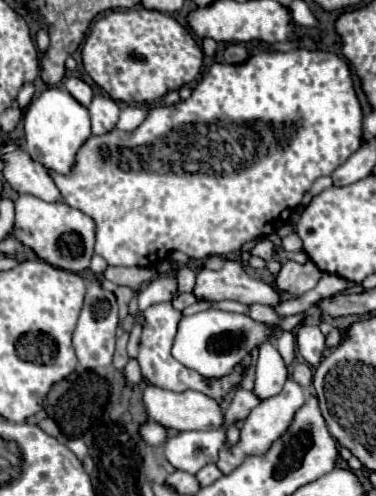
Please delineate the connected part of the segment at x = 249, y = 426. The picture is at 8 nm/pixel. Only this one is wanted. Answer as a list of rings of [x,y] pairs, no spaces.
[[[287,378],[283,390],[281,390],[277,396],[271,396],[271,398],[263,400],[257,408],[251,410],[251,414],[249,414],[247,420],[243,422],[239,444],[237,444],[237,446],[231,446],[231,448],[225,448],[225,450],[219,452],[219,462],[217,462],[219,470],[221,470],[223,474],[229,474],[231,470],[235,470],[235,468],[243,462],[243,458],[245,458],[247,454],[263,454],[263,452],[271,446],[271,442],[275,442],[275,438],[279,438],[279,436],[289,428],[293,414],[295,414],[303,404],[305,404],[305,390],[303,390],[293,378]]]

